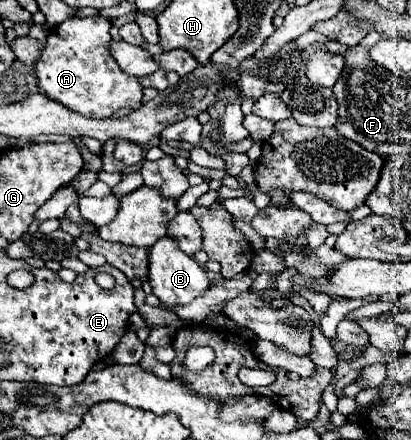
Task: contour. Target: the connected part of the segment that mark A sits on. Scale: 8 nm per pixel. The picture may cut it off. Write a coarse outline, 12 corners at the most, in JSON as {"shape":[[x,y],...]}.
{"shape":[[73,17],[47,37],[39,89],[107,119],[143,87],[109,51],[111,21]]}

